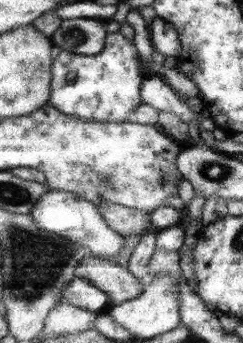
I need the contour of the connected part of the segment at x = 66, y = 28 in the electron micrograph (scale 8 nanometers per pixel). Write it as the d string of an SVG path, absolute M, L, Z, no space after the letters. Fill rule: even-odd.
M63 19L52 35L61 50L86 55L100 55L106 49L106 22L103 19Z

